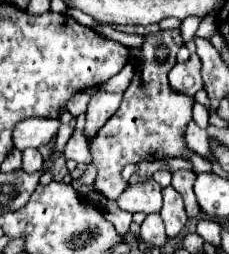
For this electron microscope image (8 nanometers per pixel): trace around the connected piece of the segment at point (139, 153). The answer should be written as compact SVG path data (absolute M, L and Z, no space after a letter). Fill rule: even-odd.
M158 31L150 35L142 45L142 73L134 75L130 87L124 93L120 109L110 117L110 121L98 131L98 135L90 143L92 163L98 169L94 185L99 193L107 199L116 200L128 182L120 175L124 165L140 163L140 161L160 161L180 157L192 163L196 173L210 171L210 163L204 157L196 155L188 149L184 129L192 119L192 105L194 97L186 93L178 93L168 83L168 71L176 64L178 49L184 45L180 31ZM158 45L166 47L170 53L166 61L158 61L156 51Z

